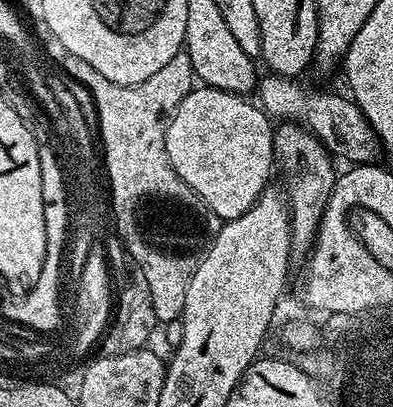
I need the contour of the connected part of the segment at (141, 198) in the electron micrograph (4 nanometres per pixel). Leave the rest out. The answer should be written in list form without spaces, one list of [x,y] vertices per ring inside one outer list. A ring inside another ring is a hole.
[[[44,30],[41,36],[41,47],[46,58],[53,64],[59,63],[64,76],[76,79],[81,86],[87,87],[91,99],[95,102],[95,111],[99,114],[98,138],[105,141],[105,157],[111,182],[111,209],[113,212],[113,227],[123,238],[129,254],[135,258],[139,266],[138,274],[149,285],[149,297],[153,297],[153,313],[160,324],[171,323],[182,316],[185,309],[185,289],[189,289],[189,281],[197,269],[197,265],[206,253],[209,240],[213,235],[213,216],[208,211],[203,198],[173,169],[169,161],[169,153],[165,149],[165,133],[171,115],[181,105],[181,101],[196,86],[197,80],[186,50],[178,51],[149,81],[141,81],[137,85],[117,85],[109,81],[109,77],[101,77],[89,61],[81,61],[81,57],[73,57],[53,33]]]

